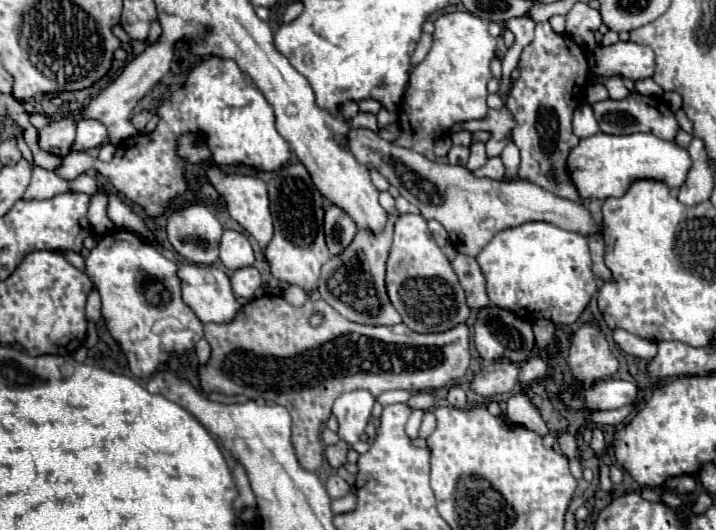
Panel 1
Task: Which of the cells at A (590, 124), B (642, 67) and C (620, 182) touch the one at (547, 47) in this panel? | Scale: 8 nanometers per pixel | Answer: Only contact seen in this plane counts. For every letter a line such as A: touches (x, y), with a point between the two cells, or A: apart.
A: touches (572, 118)
B: touches (591, 64)
C: touches (568, 174)

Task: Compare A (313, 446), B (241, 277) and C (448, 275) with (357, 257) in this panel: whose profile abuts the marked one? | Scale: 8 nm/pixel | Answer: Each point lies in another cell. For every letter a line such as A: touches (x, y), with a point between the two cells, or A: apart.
A: touches (356, 321)
B: apart
C: touches (385, 269)

